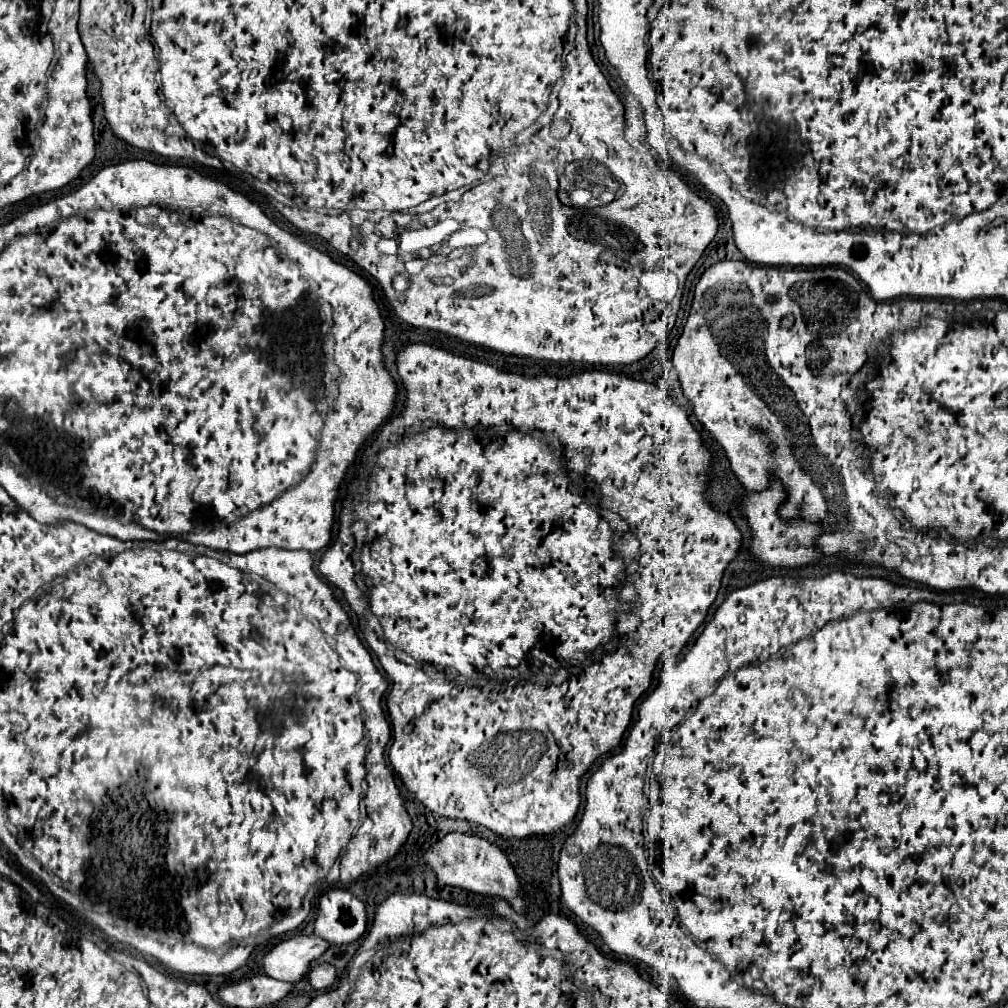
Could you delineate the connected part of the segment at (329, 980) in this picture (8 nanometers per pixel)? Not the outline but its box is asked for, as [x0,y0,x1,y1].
[309,964,337,990]

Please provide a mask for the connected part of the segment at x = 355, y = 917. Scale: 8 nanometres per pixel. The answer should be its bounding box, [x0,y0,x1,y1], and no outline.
[313,890,367,944]

